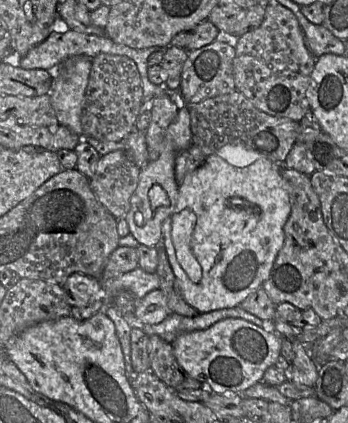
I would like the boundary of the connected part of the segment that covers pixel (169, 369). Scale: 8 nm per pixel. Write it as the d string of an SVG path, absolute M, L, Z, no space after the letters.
M158 335L149 336L150 370L174 390L202 389L202 383L191 377L177 362L171 343Z

